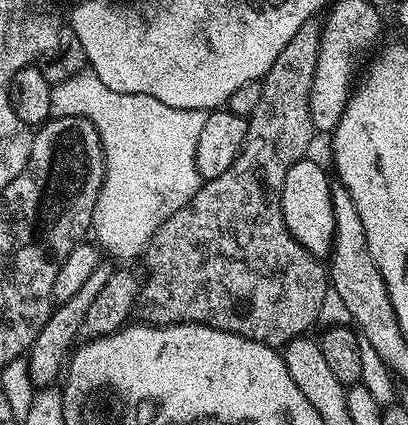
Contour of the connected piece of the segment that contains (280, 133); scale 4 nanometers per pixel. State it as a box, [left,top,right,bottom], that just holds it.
[137,17,329,348]

